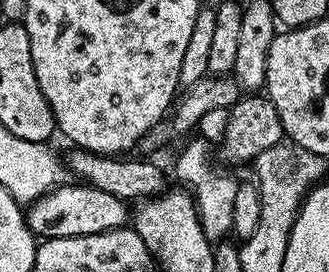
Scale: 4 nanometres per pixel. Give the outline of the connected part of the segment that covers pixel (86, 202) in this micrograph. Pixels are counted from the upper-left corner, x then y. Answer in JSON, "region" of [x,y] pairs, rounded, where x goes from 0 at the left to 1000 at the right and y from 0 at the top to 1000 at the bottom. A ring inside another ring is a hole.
{"region":[[[216,665],[164,688],[91,750],[79,765],[76,801],[82,835],[122,882],[195,879],[383,838],[392,820],[386,761],[377,735],[343,724],[343,710],[319,710],[319,695],[295,695],[249,665]]]}

